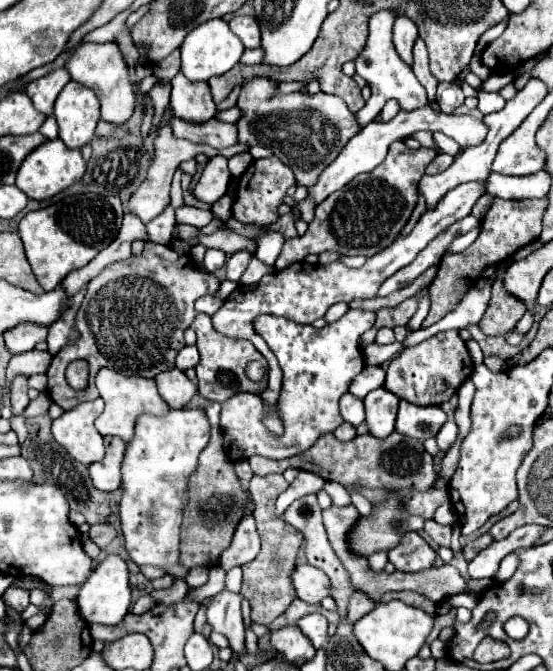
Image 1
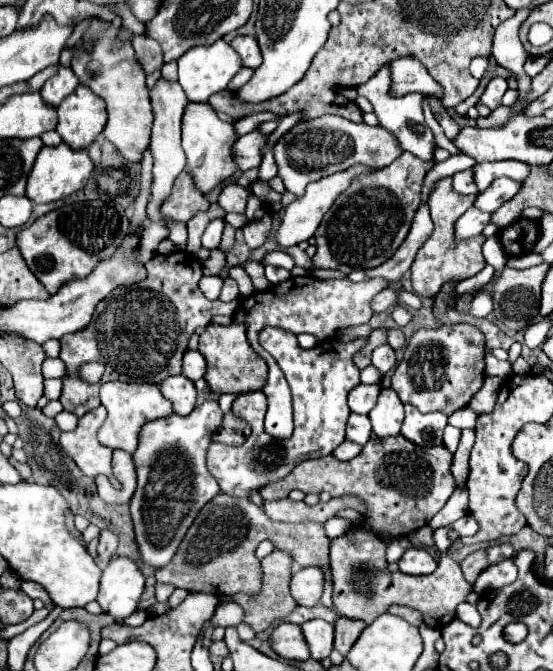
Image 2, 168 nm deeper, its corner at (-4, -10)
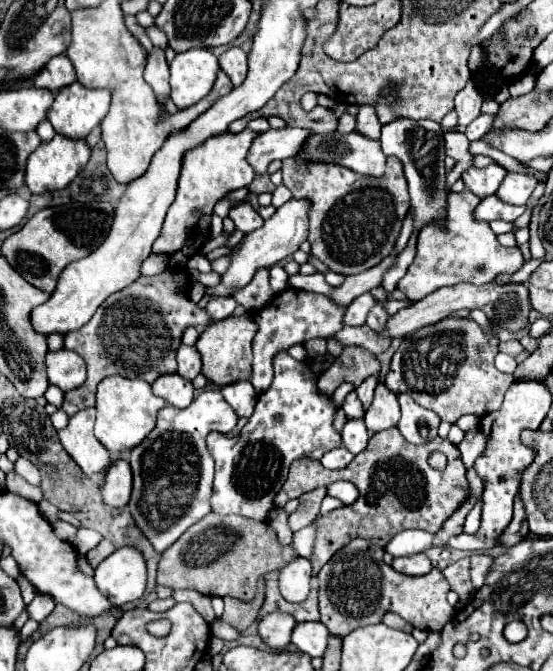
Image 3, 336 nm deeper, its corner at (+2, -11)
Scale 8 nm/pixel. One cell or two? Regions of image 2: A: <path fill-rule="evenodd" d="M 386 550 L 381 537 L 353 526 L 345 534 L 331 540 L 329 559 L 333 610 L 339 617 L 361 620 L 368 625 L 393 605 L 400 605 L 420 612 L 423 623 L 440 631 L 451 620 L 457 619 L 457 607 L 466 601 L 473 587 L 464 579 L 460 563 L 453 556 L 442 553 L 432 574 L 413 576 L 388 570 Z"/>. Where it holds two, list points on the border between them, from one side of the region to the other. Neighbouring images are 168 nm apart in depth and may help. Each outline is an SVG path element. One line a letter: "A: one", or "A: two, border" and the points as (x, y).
A: one

